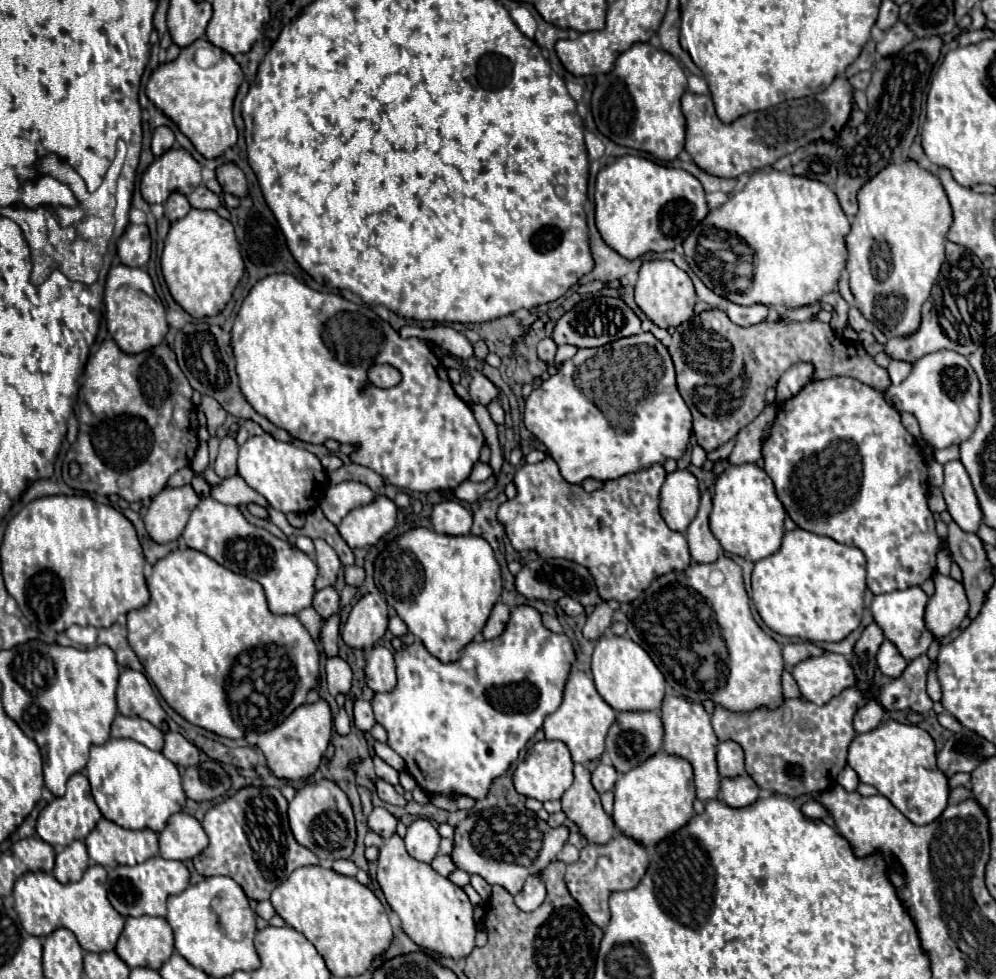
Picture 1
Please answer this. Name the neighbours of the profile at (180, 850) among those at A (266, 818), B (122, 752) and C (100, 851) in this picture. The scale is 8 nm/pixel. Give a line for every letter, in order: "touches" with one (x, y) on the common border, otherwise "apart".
A: touches (208, 841)
B: touches (168, 818)
C: touches (158, 844)

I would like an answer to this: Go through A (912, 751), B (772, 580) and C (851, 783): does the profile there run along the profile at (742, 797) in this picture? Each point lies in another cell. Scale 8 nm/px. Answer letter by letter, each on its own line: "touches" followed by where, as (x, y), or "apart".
A: apart
B: apart
C: apart

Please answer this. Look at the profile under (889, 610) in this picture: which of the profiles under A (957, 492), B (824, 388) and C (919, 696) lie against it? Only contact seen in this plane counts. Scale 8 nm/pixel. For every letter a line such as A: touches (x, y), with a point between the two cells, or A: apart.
A: apart
B: touches (898, 589)
C: touches (917, 656)

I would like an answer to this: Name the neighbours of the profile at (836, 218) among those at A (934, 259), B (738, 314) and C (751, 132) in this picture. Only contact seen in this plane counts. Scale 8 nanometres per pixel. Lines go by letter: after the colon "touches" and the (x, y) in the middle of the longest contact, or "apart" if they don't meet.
A: touches (846, 246)
B: touches (748, 304)
C: touches (758, 169)

